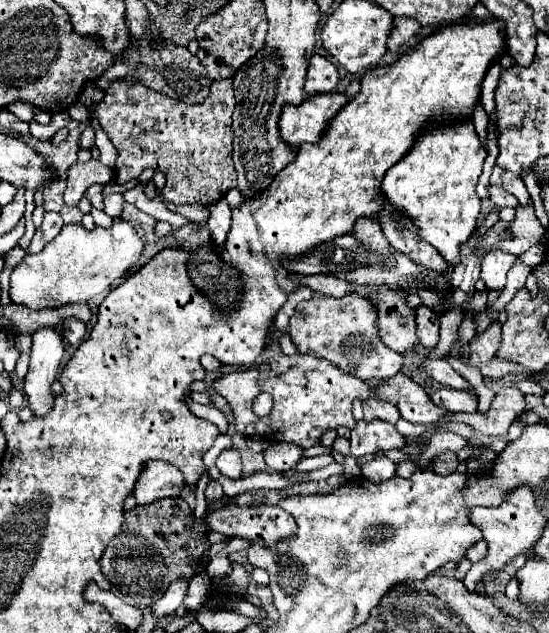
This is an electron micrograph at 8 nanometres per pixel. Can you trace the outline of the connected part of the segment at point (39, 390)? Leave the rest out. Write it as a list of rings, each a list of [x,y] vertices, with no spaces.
[[[41,326],[41,330],[33,334],[31,364],[25,376],[23,392],[27,394],[27,404],[31,406],[35,416],[47,414],[53,406],[55,394],[51,392],[51,384],[57,378],[63,354],[63,336],[55,326]]]

